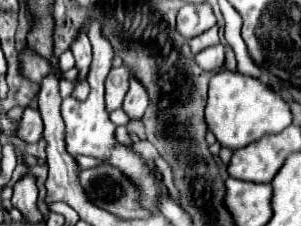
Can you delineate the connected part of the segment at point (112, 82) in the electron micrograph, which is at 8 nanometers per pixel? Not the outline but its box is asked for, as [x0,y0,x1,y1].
[106,66,130,112]

